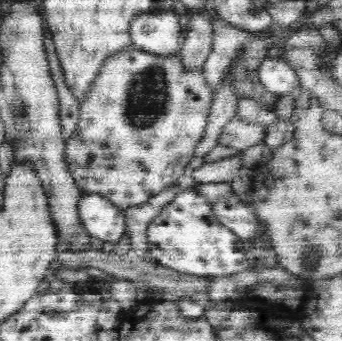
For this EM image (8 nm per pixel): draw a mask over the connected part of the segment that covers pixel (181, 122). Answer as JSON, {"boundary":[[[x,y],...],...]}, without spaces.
{"boundary":[[[128,45],[122,51],[110,55],[102,63],[102,69],[95,75],[95,79],[91,82],[87,93],[82,97],[77,130],[70,137],[66,137],[66,163],[68,170],[70,170],[70,175],[74,178],[74,183],[78,184],[78,187],[85,193],[97,193],[109,199],[110,203],[116,205],[120,210],[127,207],[141,206],[142,203],[146,203],[168,185],[174,185],[178,178],[186,173],[186,165],[195,156],[196,146],[205,134],[205,125],[210,115],[213,97],[214,94],[211,93],[211,89],[205,83],[202,68],[188,68],[180,54],[152,54],[150,51],[138,50],[134,45]]]}

